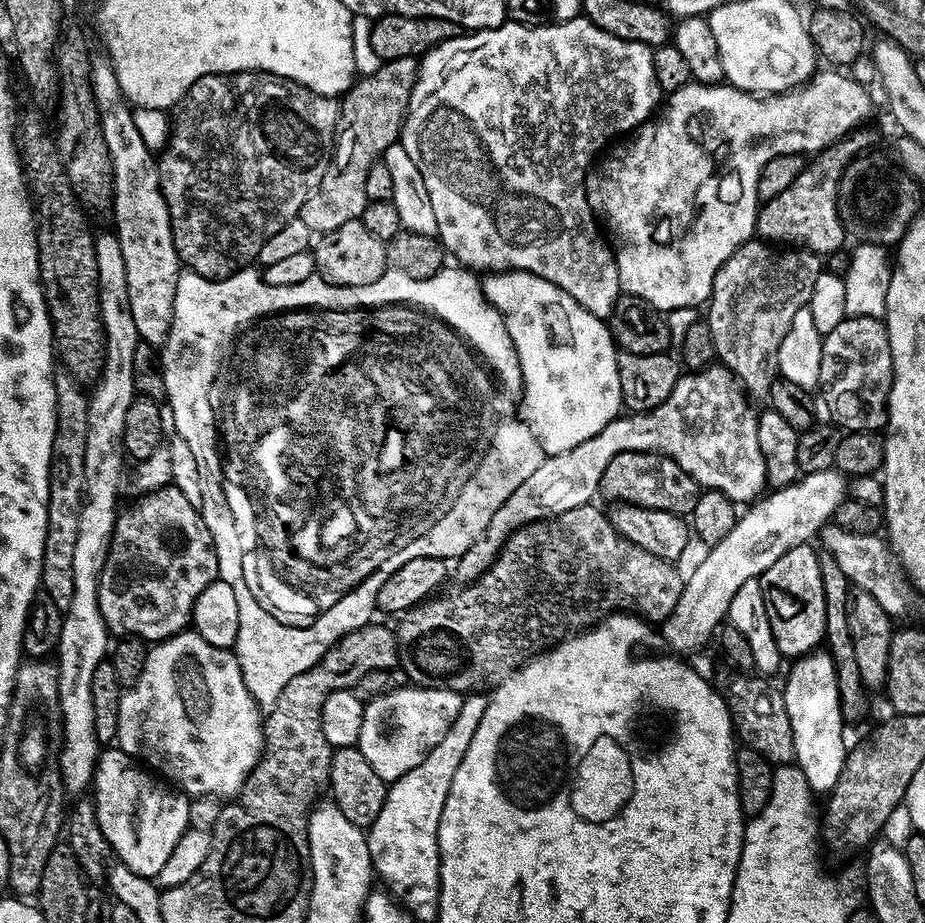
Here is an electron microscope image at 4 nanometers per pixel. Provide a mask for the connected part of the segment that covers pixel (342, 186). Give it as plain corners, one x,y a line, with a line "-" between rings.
417,57
385,60
374,74
360,76
344,93
340,100
332,164
310,198
306,198
298,217
308,227
309,233
338,230
338,226
343,226
345,222
363,217
369,202
366,198
366,174
370,174
370,166
381,163
386,149
399,141
417,71

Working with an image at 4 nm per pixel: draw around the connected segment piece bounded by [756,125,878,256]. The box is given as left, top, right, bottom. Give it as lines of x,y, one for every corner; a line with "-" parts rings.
861,125
849,133
849,136
836,140
831,146
815,153
790,186
786,186
781,194
759,207
756,217
757,233
765,241
799,247
819,256
838,251
848,238
839,215
840,180
852,161
877,142
878,134
872,126

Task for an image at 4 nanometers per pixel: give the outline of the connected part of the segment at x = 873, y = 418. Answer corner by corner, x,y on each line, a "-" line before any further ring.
844,316
823,336
818,392
824,395
841,429
874,432
888,422
888,395
892,389
892,355
888,325
879,316

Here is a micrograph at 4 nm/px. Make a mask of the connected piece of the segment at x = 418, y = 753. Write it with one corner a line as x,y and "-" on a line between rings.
397,686
389,688
380,696
367,701
362,714
362,734
358,745
360,752
374,766
374,774
386,782
402,778
450,730
450,722
458,718
458,710
462,710
464,696
449,688
422,688
419,686

